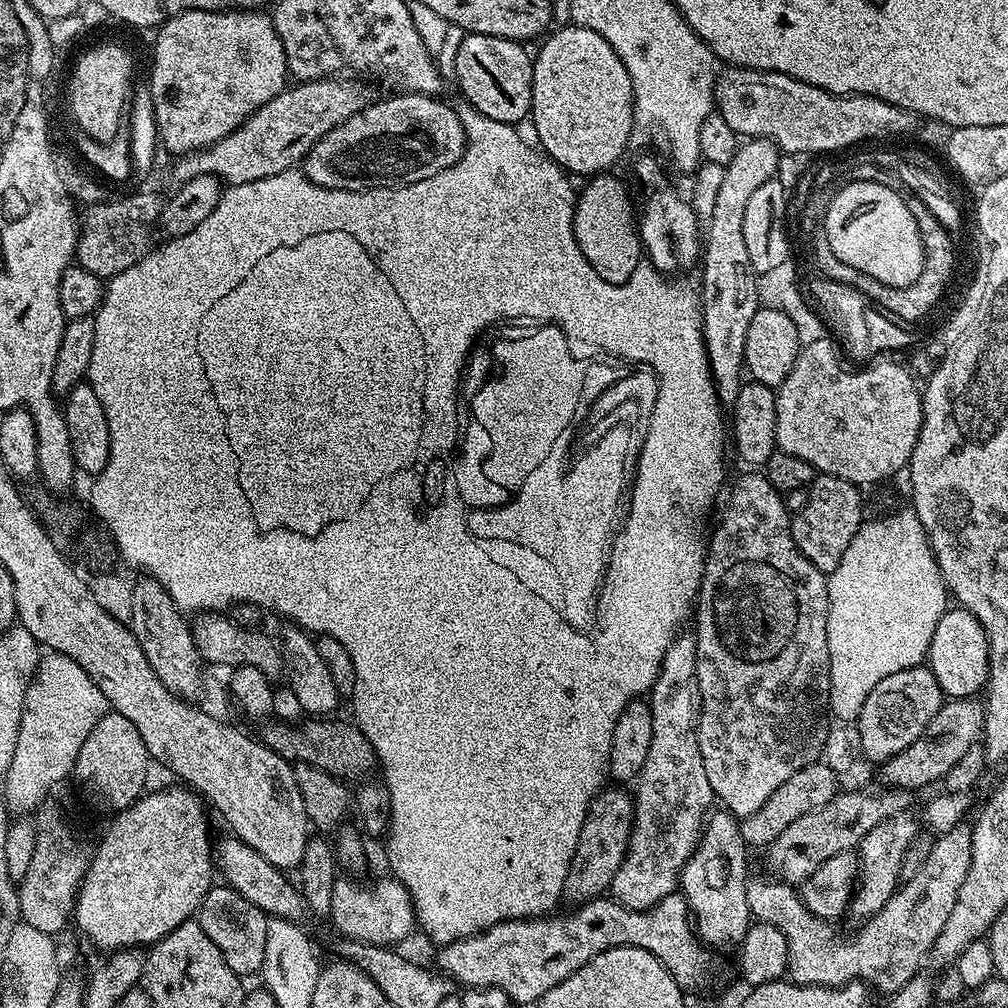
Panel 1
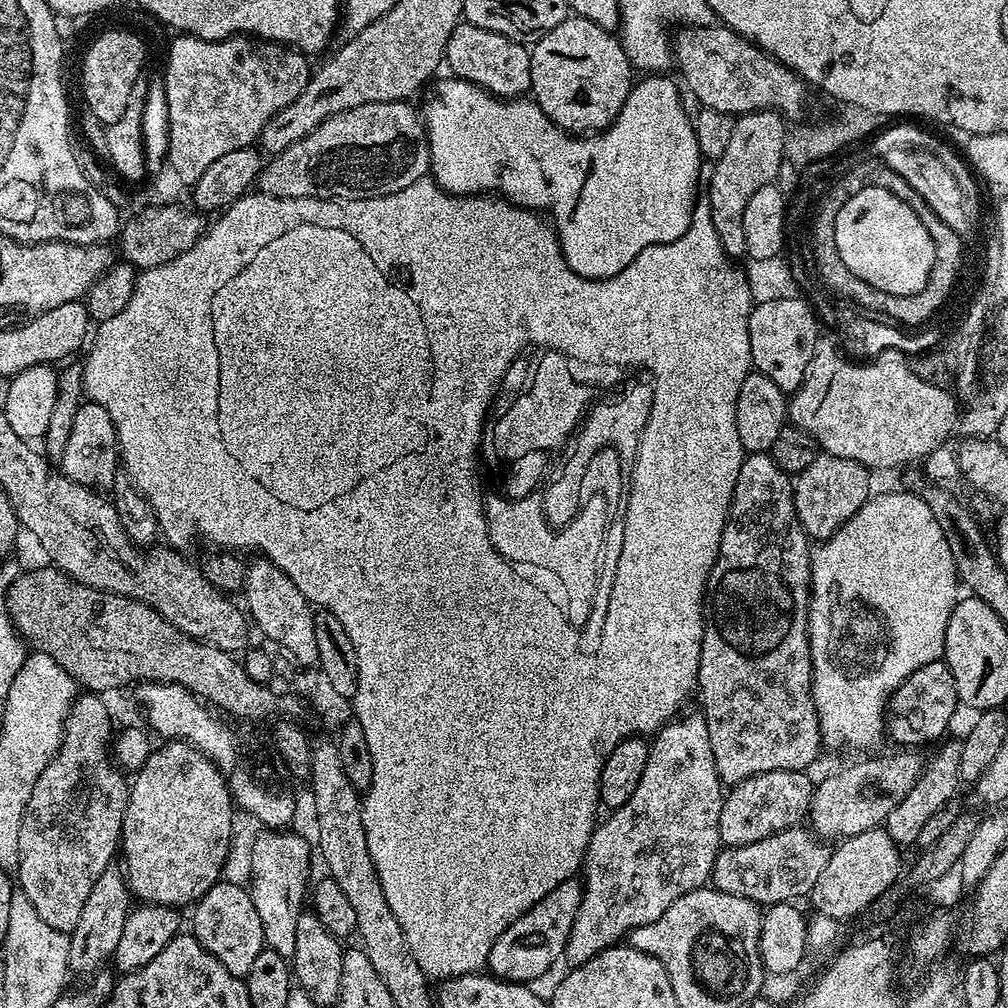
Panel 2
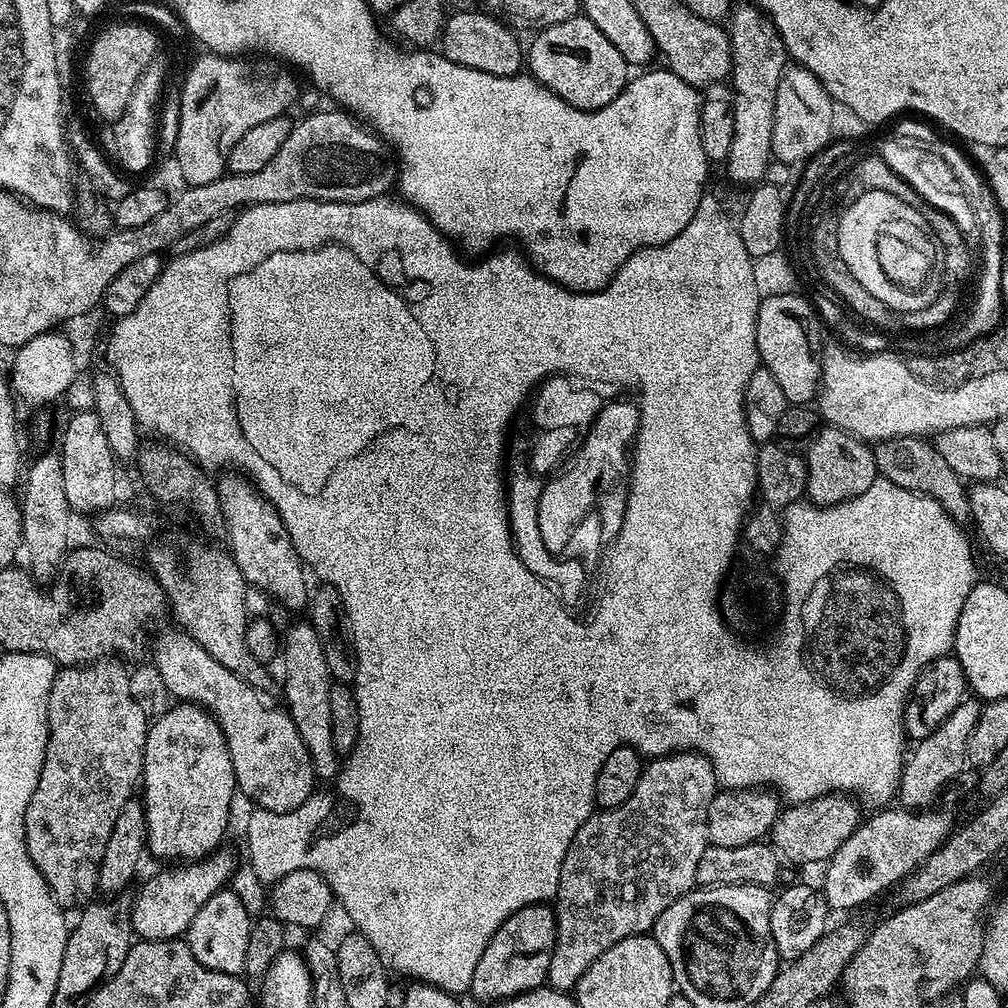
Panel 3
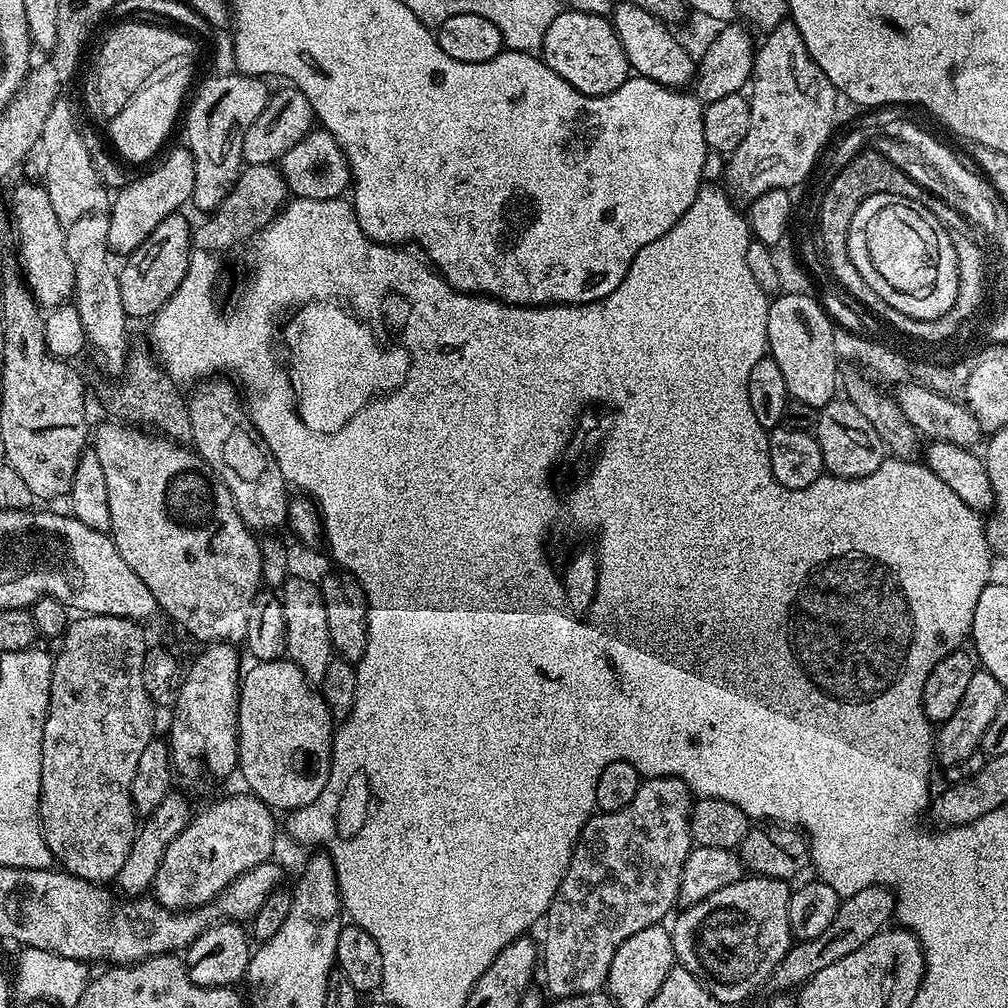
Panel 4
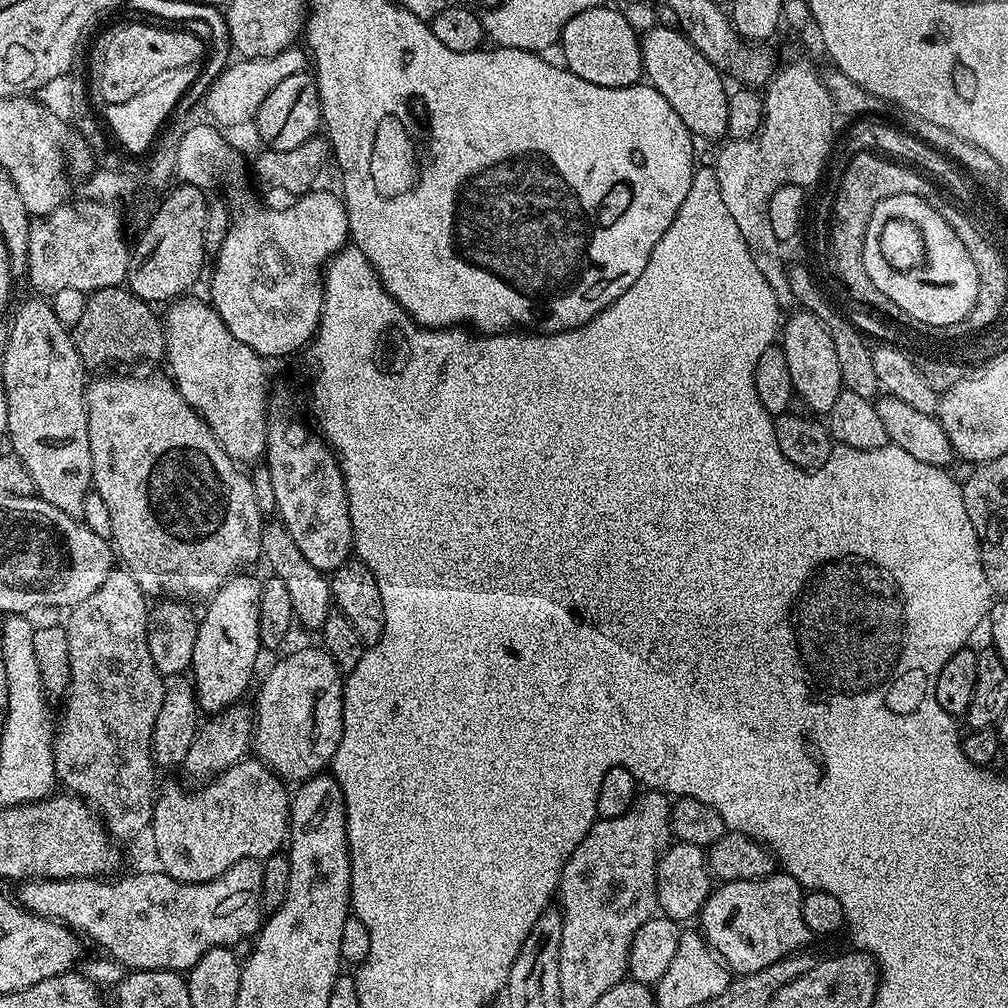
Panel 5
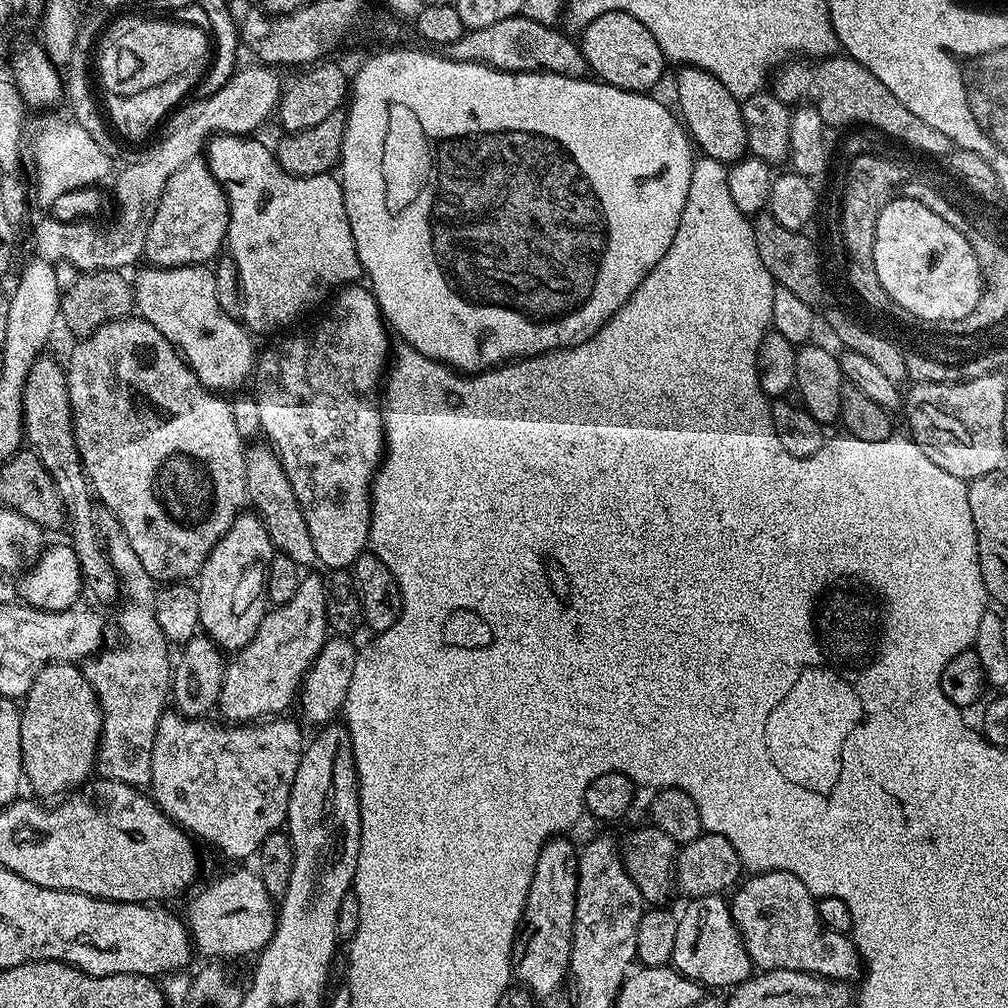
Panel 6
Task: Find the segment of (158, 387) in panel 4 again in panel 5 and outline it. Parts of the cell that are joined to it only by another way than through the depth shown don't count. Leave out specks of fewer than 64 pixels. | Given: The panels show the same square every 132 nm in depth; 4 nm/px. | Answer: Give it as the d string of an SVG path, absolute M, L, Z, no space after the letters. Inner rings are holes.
M127 287L103 288L91 293L86 302L86 310L82 310L82 318L71 325L72 341L80 355L85 369L100 368L103 364L132 364L135 360L160 360L164 355L164 326L159 315L155 316L153 305L147 300L138 298Z

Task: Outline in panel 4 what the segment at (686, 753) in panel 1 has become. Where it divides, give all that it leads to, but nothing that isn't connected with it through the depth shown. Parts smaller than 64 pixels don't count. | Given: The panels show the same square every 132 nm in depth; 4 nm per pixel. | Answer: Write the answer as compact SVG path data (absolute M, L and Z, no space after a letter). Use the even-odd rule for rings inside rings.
M653 776L641 779L638 786L638 794L634 794L634 802L630 802L630 806L622 806L622 810L617 812L593 814L585 819L584 828L576 840L576 848L572 851L570 866L554 894L554 902L548 907L546 923L543 925L543 928L545 928L544 944L542 940L542 976L544 972L544 984L553 992L553 997L563 998L574 996L581 992L601 991L608 981L610 962L614 962L614 950L618 950L618 946L622 946L622 942L626 942L626 938L630 938L630 934L638 934L638 930L646 930L646 926L661 923L665 919L663 916L672 907L677 907L680 899L682 866L694 847L692 835L690 834L690 822L688 821L688 815L692 812L693 803L694 797L692 793L688 791L688 787L678 778L673 776Z

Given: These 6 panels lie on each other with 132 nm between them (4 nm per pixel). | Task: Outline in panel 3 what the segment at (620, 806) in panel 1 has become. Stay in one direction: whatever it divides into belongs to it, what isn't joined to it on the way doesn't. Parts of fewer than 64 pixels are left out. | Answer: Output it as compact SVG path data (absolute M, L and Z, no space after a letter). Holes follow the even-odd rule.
M547 903L531 904L510 914L510 918L498 926L494 938L490 938L482 958L478 958L478 966L474 966L470 996L484 1004L495 1005L511 996L545 987L555 945L556 914Z

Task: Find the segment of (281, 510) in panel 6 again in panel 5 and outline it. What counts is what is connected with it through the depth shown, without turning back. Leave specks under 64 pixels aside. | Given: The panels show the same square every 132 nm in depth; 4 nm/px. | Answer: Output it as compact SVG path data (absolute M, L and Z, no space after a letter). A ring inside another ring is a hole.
M279 522L265 523L264 532L260 536L260 551L263 563L268 563L271 575L282 578L286 591L290 594L290 606L294 606L294 620L297 625L304 628L318 630L326 622L328 613L333 611L332 586L329 577L314 567L298 550L294 538Z

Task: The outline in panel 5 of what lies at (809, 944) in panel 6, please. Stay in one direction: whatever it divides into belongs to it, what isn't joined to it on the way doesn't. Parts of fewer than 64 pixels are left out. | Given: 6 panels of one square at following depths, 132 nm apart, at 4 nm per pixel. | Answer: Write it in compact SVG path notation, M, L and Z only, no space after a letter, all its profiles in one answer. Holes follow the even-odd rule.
M777 870L761 880L721 883L700 909L699 931L707 940L709 948L733 973L745 976L757 972L786 958L791 952L801 951L807 945L804 943L813 939L812 931L808 929L805 919L802 918L804 893L805 889L800 887L799 882L783 870Z

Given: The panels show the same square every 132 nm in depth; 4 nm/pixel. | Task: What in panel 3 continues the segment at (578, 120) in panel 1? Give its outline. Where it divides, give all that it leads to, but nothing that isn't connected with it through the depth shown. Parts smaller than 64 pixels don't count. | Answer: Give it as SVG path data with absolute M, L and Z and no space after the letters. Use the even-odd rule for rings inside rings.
M577 14L566 22L541 28L533 36L536 37L533 38L532 45L527 45L526 48L527 71L536 77L543 88L558 94L558 98L562 98L570 106L592 112L614 102L614 98L618 98L618 94L628 85L630 66L624 61L622 54L614 50L614 42L610 42L610 38L606 38L606 34L602 34L602 30L598 30L598 26L594 26L594 22L590 22L587 16Z

